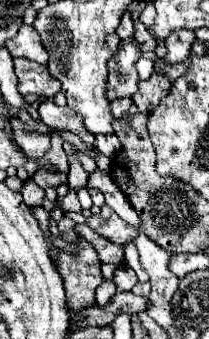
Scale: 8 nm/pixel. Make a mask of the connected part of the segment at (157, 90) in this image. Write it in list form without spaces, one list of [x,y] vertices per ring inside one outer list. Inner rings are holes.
[[[152,74],[150,80],[140,82],[138,86],[140,88],[132,96],[132,100],[134,100],[134,104],[138,106],[138,110],[142,114],[150,114],[170,90],[170,82],[164,76],[156,76],[156,74]]]

